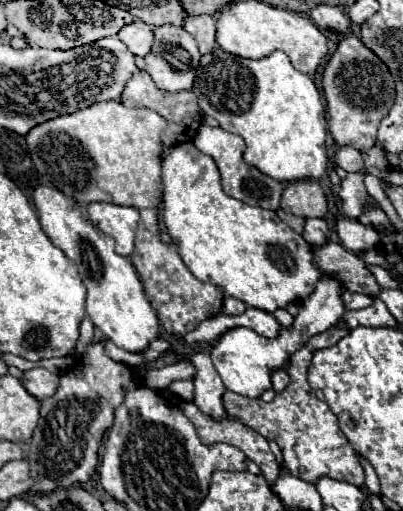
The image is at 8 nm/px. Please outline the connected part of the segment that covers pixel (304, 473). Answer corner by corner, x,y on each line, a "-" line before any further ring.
337,324
337,326
329,328
327,332
311,336
311,340
289,358
287,372
291,376
291,384
283,392
277,392
273,402
267,404
263,400
249,400
235,392
225,392
225,396
223,396
225,410
229,414
233,414
235,418
239,418
249,428
257,430
259,434
263,434
267,438
273,436
273,440
279,444
281,452
283,452
283,460
285,460
285,466
289,468
289,472
311,484
321,476
329,476
329,478
343,480
343,482
355,484
355,486
363,486
363,468
359,464
359,458
357,458
353,446
341,432
337,416
329,410
329,406
325,402
321,402
313,394
313,390
307,382
307,370
311,366
313,352
317,352
319,348
329,348
331,344
337,344
347,332
349,332
347,328

